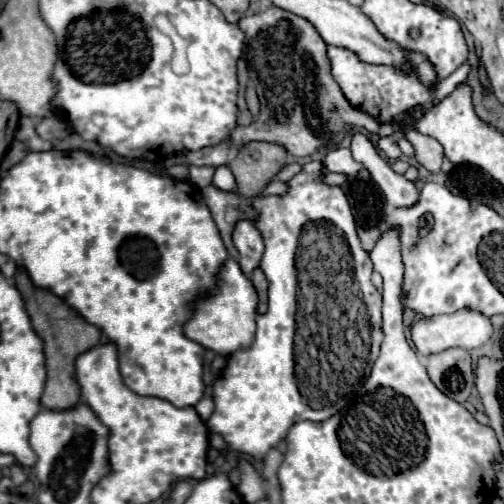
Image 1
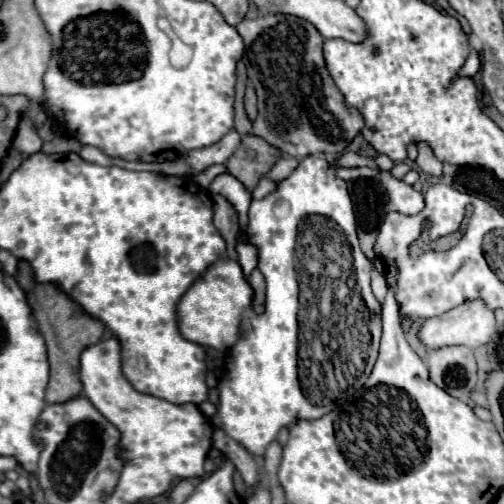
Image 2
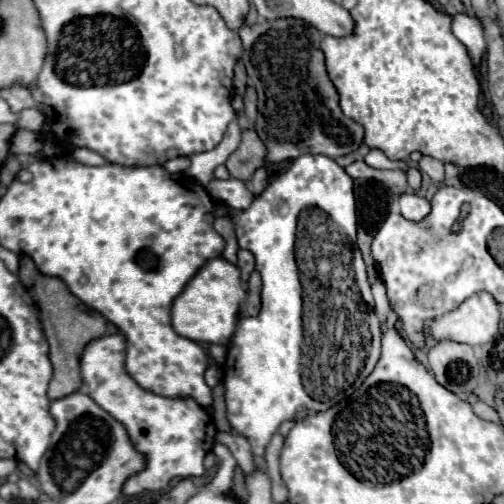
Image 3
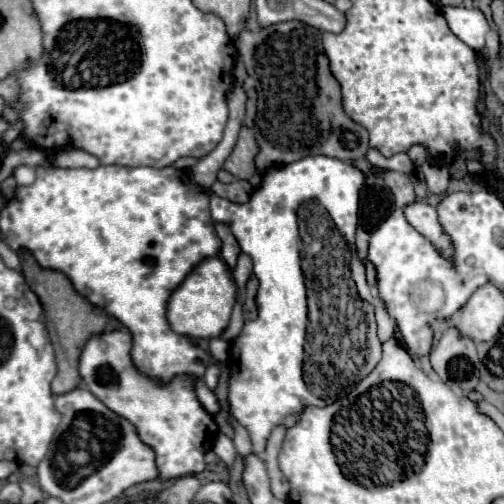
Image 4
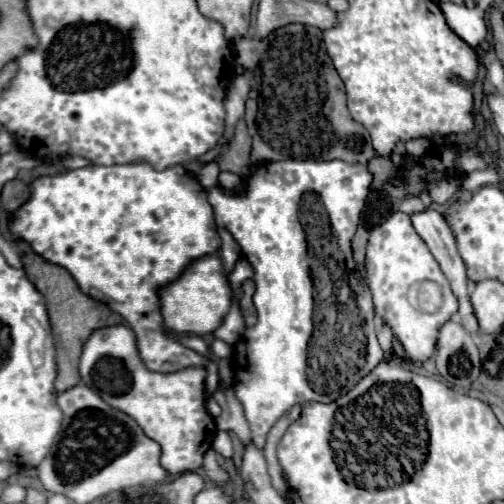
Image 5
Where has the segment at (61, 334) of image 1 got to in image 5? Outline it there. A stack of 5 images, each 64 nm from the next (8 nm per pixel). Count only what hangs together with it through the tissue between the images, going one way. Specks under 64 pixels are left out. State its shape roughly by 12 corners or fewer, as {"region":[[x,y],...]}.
{"region":[[18,242],[28,280],[46,300],[66,392],[80,382],[78,358],[106,304],[80,292],[68,270]]}

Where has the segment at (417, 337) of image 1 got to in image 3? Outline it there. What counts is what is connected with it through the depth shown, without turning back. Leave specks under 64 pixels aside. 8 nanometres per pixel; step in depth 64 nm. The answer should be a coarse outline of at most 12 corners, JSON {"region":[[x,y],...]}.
{"region":[[478,292],[430,322],[434,342],[470,346],[498,332],[496,300]]}

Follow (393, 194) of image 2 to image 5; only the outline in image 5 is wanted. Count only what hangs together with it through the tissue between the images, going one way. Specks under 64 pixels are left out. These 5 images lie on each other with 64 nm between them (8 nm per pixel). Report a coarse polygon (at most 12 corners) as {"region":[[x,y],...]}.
{"region":[[432,208],[410,214],[454,294],[464,328],[476,332],[468,276],[444,216]]}

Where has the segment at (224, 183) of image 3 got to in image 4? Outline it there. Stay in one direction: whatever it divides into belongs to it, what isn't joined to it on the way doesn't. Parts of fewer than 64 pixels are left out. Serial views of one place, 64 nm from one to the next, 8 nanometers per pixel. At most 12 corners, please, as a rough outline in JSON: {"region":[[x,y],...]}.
{"region":[[246,180],[214,182],[212,194],[246,204],[252,186]]}

